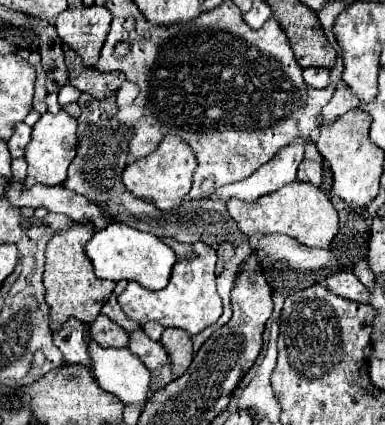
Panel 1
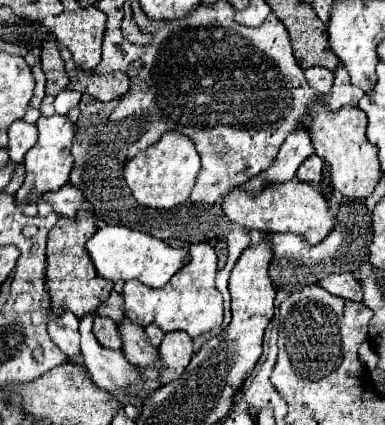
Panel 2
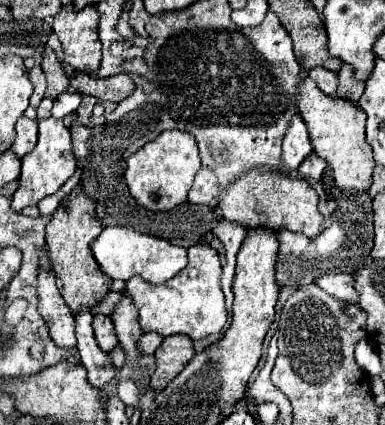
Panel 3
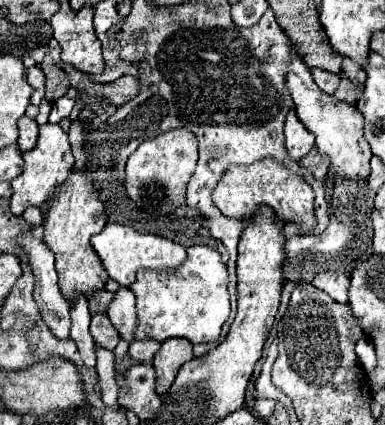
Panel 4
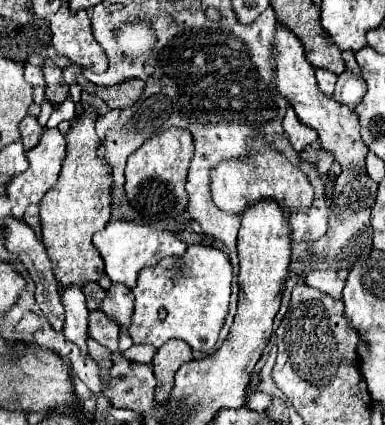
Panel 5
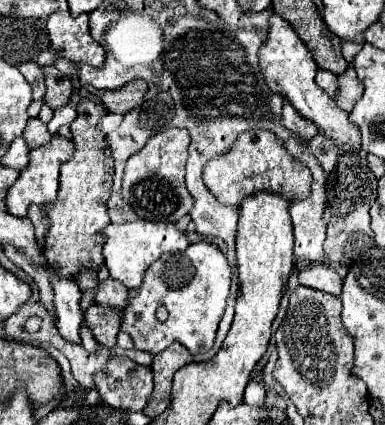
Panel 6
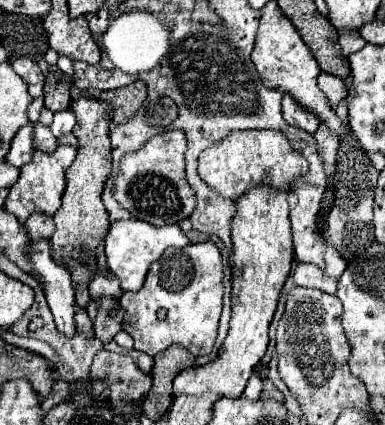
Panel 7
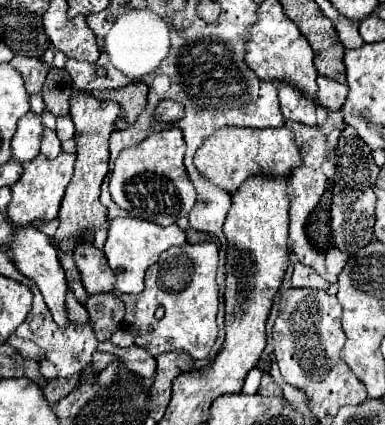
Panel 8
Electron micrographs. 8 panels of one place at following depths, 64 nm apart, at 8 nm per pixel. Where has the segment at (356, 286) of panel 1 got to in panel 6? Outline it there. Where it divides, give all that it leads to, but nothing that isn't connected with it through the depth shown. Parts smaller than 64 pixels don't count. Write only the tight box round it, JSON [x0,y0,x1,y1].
[298,264,342,296]

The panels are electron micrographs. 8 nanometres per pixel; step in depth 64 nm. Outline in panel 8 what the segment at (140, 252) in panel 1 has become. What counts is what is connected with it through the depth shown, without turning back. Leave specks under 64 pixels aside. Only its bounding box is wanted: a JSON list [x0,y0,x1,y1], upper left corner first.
[104,218,186,294]

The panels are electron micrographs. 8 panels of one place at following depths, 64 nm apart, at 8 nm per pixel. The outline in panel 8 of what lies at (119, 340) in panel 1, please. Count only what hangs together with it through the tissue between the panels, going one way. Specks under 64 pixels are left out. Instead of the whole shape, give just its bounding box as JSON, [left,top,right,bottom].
[84,294,124,342]

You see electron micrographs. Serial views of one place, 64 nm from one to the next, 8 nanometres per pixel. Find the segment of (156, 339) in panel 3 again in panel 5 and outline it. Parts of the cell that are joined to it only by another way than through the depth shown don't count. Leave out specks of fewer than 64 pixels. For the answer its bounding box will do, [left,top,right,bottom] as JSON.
[122,344,156,364]

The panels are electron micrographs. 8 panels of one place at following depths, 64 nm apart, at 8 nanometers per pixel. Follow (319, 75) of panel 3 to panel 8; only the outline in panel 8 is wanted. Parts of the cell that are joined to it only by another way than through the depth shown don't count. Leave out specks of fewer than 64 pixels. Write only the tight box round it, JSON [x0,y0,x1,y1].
[318,76,348,110]

